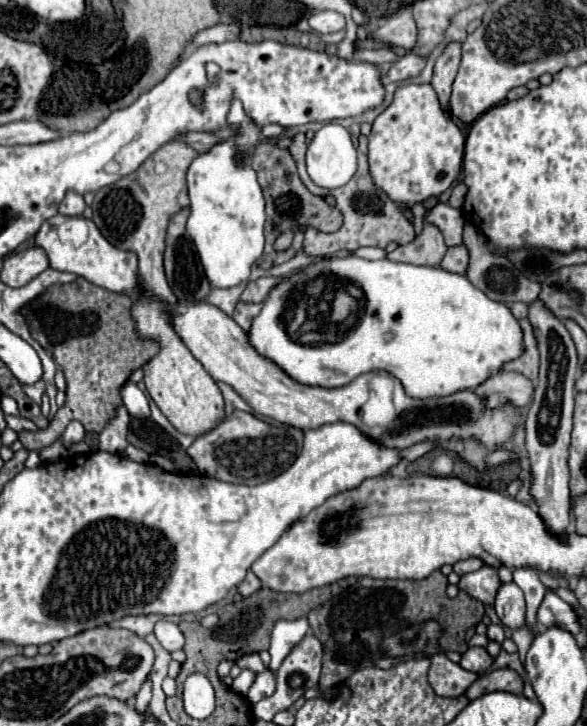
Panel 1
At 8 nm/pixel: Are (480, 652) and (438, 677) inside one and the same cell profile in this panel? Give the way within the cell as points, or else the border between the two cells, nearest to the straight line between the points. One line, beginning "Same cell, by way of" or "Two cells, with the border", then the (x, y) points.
Two cells, with the border (459, 663), (464, 669), (467, 669), (468, 671), (473, 671), (474, 673), (480, 675)

